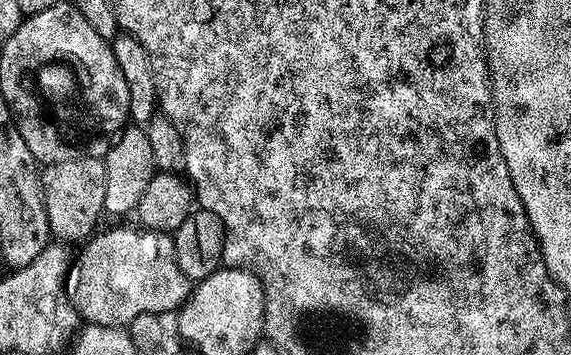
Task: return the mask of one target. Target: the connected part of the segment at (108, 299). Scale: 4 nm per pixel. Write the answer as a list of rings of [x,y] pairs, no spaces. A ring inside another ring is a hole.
[[[114,226],[111,230],[104,231],[105,229],[103,229],[101,232],[95,233],[93,237],[81,247],[81,250],[83,249],[82,255],[80,255],[79,258],[77,255],[76,260],[70,263],[68,271],[68,293],[70,295],[70,300],[74,303],[79,315],[91,326],[116,326],[119,328],[126,328],[129,327],[132,320],[136,320],[136,316],[140,316],[141,314],[166,316],[169,310],[171,310],[171,312],[177,311],[182,303],[190,297],[192,283],[188,276],[184,276],[184,272],[180,272],[180,266],[176,264],[171,235],[162,234],[158,230],[148,230],[145,228],[137,229],[138,230],[133,230],[130,226]]]

